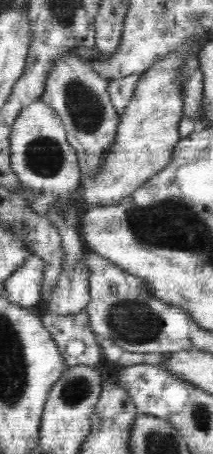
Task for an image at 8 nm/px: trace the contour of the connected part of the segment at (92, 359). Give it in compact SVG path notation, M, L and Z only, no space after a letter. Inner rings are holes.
M86 309L69 315L44 313L41 321L52 339L58 345L58 351L67 367L100 367L103 361L99 338L90 329L90 319Z

